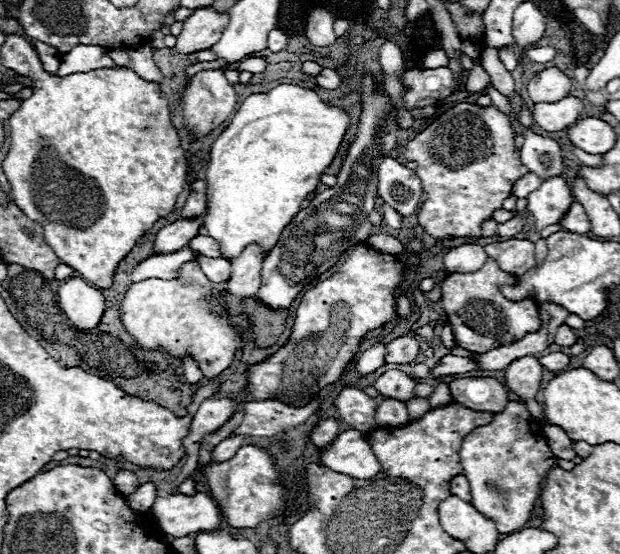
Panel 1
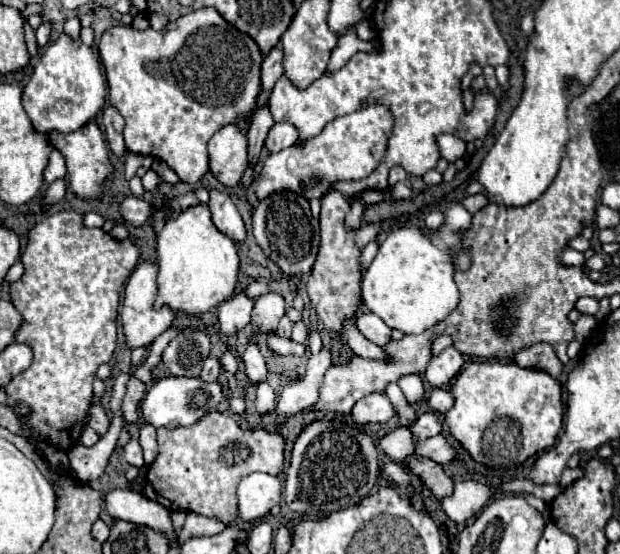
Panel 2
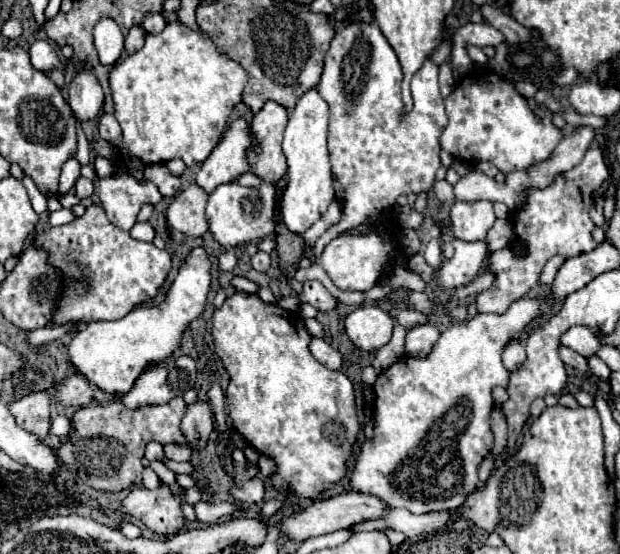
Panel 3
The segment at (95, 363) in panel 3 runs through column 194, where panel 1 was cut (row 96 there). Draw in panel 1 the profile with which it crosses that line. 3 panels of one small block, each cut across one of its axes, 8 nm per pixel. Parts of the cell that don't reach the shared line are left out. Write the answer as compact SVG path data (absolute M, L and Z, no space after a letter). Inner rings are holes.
M280 84L266 94L250 94L232 116L232 122L214 140L206 170L206 214L204 228L220 242L222 256L232 260L250 244L258 244L266 256L278 242L282 230L300 212L300 202L312 194L324 170L334 160L338 146L348 128L348 114L340 108L324 104L312 90Z

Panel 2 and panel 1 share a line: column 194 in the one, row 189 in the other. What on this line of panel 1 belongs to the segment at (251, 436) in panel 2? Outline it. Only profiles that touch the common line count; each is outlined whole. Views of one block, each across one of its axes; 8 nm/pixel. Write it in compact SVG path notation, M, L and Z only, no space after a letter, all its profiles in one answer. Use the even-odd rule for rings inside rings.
M456 104L440 118L436 118L426 130L416 134L404 150L406 160L416 160L420 166L416 174L422 180L424 200L418 206L420 226L434 238L446 236L482 236L482 222L492 218L492 212L502 208L504 198L512 194L518 178L526 176L530 170L520 164L518 152L514 150L514 132L510 128L508 116L504 116L496 106L482 108L478 104Z

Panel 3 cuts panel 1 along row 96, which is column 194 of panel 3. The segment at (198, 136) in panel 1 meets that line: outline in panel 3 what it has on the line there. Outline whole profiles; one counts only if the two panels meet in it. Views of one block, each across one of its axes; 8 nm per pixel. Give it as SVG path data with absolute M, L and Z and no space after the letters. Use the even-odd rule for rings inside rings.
M190 184L170 204L166 212L168 224L182 234L202 236L208 230L208 222L204 216L206 202L208 202L208 194L198 184Z

